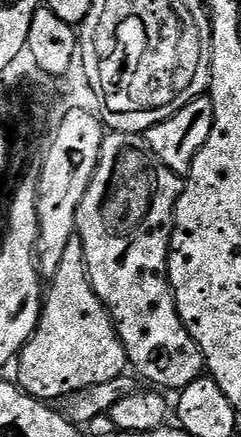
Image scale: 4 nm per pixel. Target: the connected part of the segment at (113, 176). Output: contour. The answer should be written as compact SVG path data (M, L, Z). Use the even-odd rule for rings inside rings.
M109 132L102 143L94 179L90 179L90 187L76 216L76 231L84 248L88 278L114 323L118 339L128 356L129 366L133 370L136 368L135 372L152 384L149 386L164 391L185 389L199 379L206 369L204 352L198 343L194 343L190 331L186 331L178 315L176 295L168 278L176 200L183 189L181 174L170 171L170 167L166 167L166 163L154 155L141 134Z

